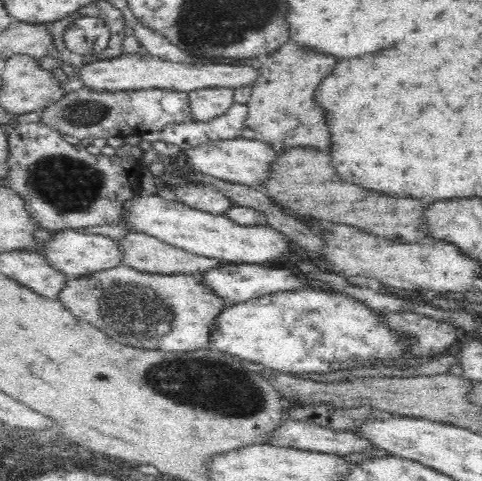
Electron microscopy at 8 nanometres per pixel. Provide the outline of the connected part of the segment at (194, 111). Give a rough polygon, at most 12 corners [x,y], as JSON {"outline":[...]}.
{"outline":[[233,88],[187,92],[190,118],[207,123],[234,104]]}

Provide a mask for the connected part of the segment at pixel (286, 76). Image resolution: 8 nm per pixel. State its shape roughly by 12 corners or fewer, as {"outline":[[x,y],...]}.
{"outline":[[285,42],[263,61],[244,128],[271,147],[326,152],[314,104],[334,70]]}

